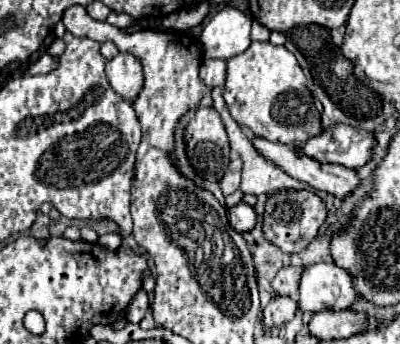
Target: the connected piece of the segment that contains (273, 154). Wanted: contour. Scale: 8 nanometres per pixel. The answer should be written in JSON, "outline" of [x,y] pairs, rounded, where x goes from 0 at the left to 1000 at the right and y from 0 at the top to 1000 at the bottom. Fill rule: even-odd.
{"outline":[[[635,398],[635,404],[630,404],[630,422],[635,422],[635,433],[640,433],[655,456],[685,468],[685,474],[690,474],[705,497],[715,497],[725,515],[735,515],[735,520],[745,520],[745,526],[760,526],[760,532],[770,532],[770,538],[785,544],[785,549],[830,561],[830,567],[840,567],[840,573],[865,573],[865,567],[880,561],[885,544],[895,538],[895,515],[890,515],[890,503],[885,503],[880,491],[865,491],[865,485],[855,485],[855,480],[795,474],[790,462],[780,462],[780,456],[770,456],[770,451],[760,451],[760,445],[745,445],[745,427],[740,427],[740,422],[680,416],[680,410],[665,410],[665,404],[655,404],[655,398]]]}

